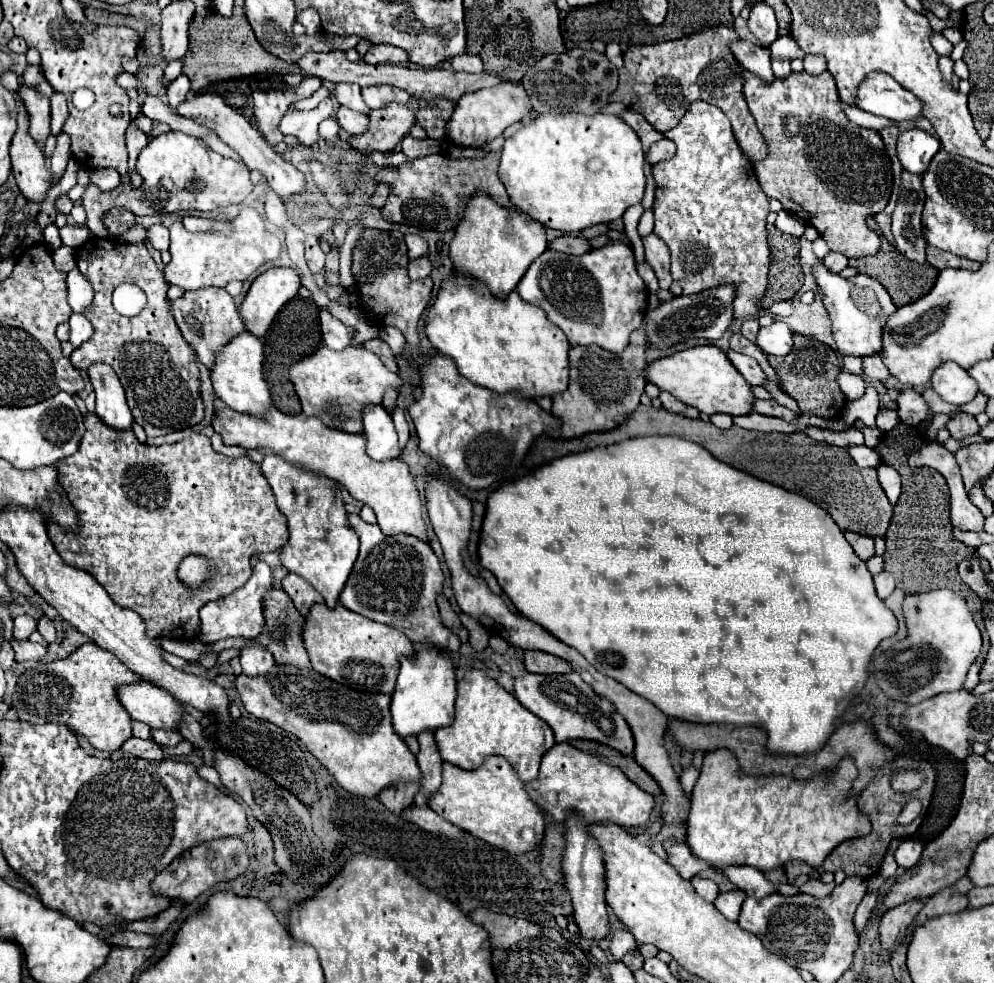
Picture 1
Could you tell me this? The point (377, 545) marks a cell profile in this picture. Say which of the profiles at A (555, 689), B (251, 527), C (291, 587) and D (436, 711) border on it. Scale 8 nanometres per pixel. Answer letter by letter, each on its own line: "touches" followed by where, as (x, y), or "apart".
A: apart
B: apart
C: apart
D: touches (439, 650)

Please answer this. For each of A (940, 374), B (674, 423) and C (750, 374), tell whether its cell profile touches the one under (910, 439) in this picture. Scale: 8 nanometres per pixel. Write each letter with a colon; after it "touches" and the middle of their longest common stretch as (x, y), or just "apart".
A: apart
B: touches (890, 520)
C: apart

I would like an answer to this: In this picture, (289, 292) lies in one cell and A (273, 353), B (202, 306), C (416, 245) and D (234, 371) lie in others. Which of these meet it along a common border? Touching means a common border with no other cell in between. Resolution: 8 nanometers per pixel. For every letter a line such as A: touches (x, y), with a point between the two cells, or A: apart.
A: touches (277, 315)
B: touches (242, 319)
C: apart
D: touches (254, 334)

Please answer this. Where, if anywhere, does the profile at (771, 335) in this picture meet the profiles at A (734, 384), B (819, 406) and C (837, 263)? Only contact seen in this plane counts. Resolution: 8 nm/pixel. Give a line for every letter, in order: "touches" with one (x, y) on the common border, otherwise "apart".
A: apart
B: touches (784, 354)
C: apart

